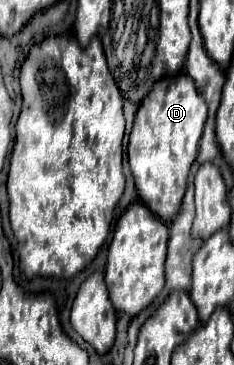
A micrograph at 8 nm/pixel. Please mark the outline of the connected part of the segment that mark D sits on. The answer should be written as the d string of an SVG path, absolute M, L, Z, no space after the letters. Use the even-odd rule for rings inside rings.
M185 73L159 79L137 109L131 131L131 149L127 147L129 165L139 197L163 221L171 221L179 213L205 119L207 105L201 99L193 79Z

